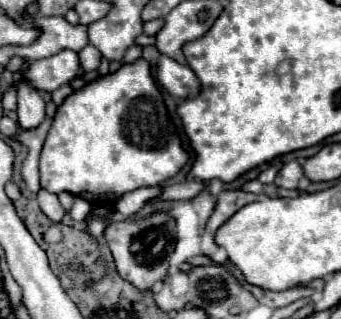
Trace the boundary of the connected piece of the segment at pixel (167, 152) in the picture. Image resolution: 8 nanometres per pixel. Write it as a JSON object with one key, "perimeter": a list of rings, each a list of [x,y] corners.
{"perimeter":[[[140,57],[134,63],[124,63],[114,73],[86,83],[82,89],[68,95],[56,109],[50,133],[40,153],[40,185],[50,193],[68,191],[72,195],[80,195],[92,205],[112,205],[128,191],[172,179],[188,159],[190,155],[184,149],[176,123],[166,109],[162,91],[150,73],[150,63]]]}

